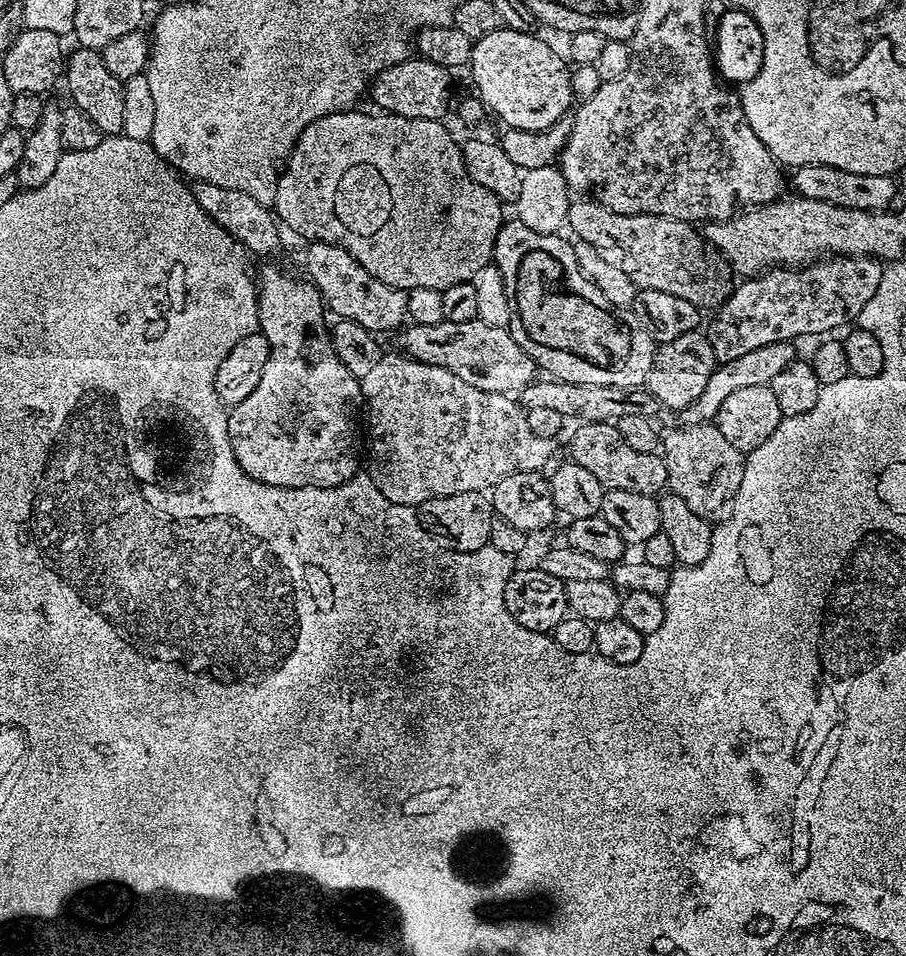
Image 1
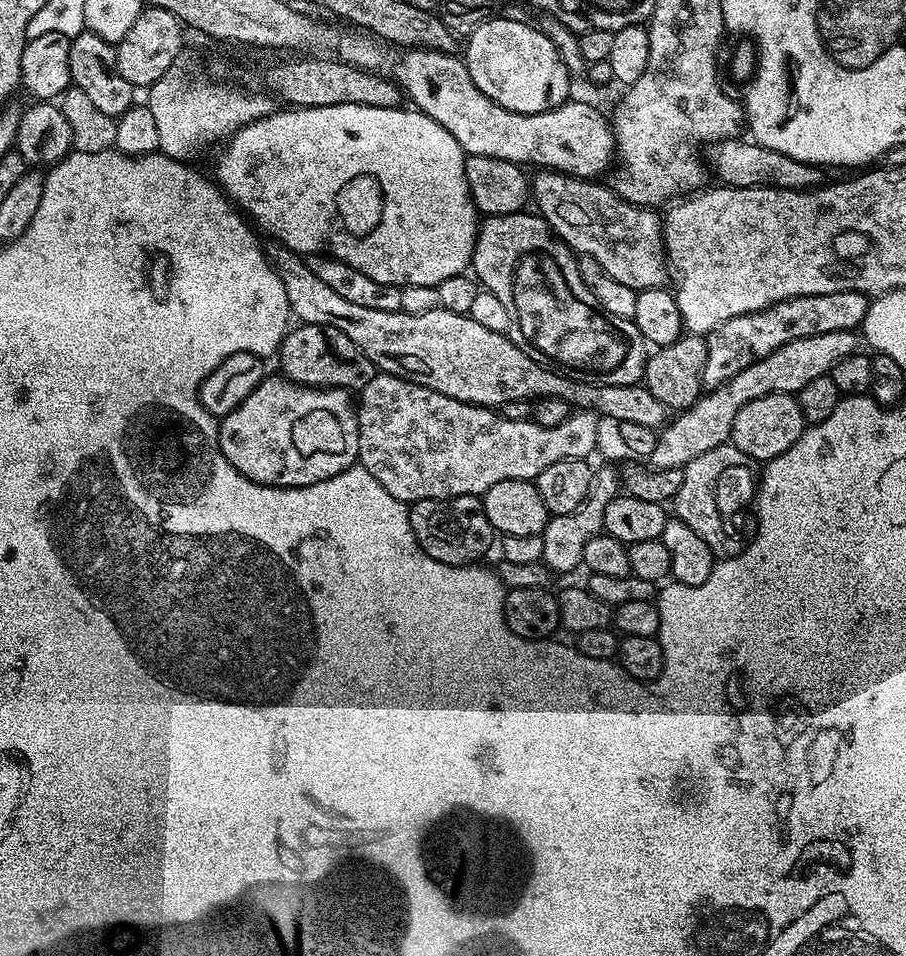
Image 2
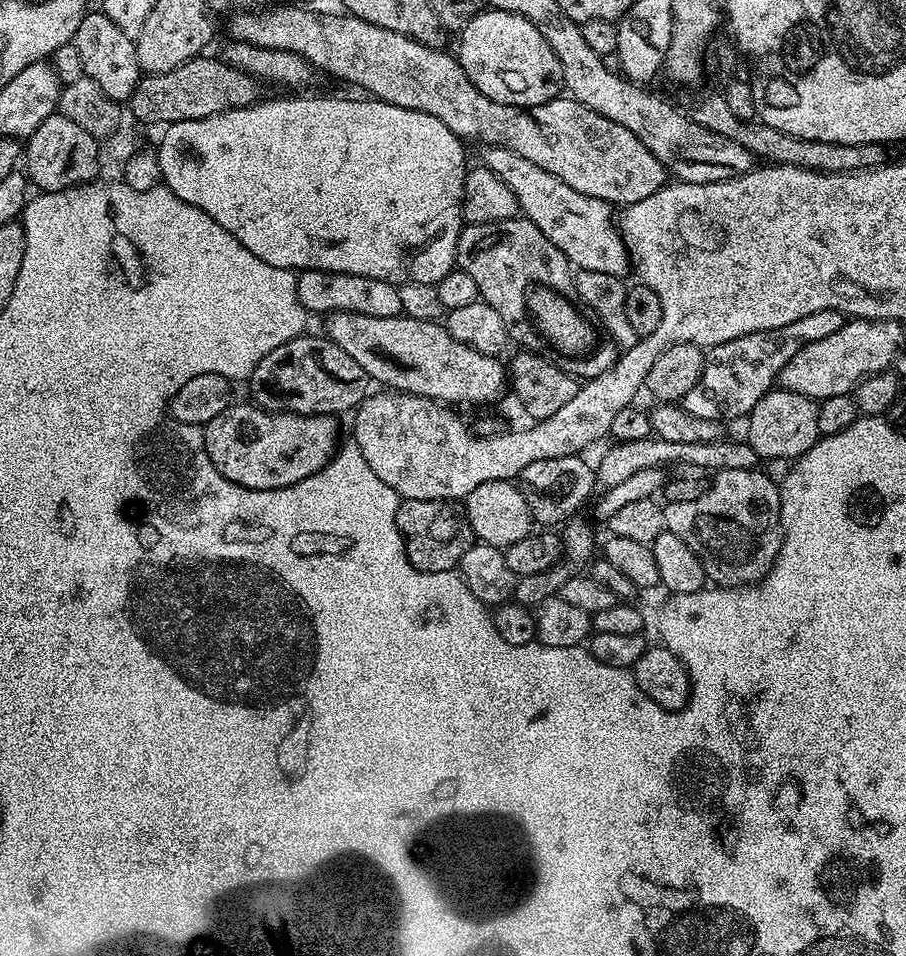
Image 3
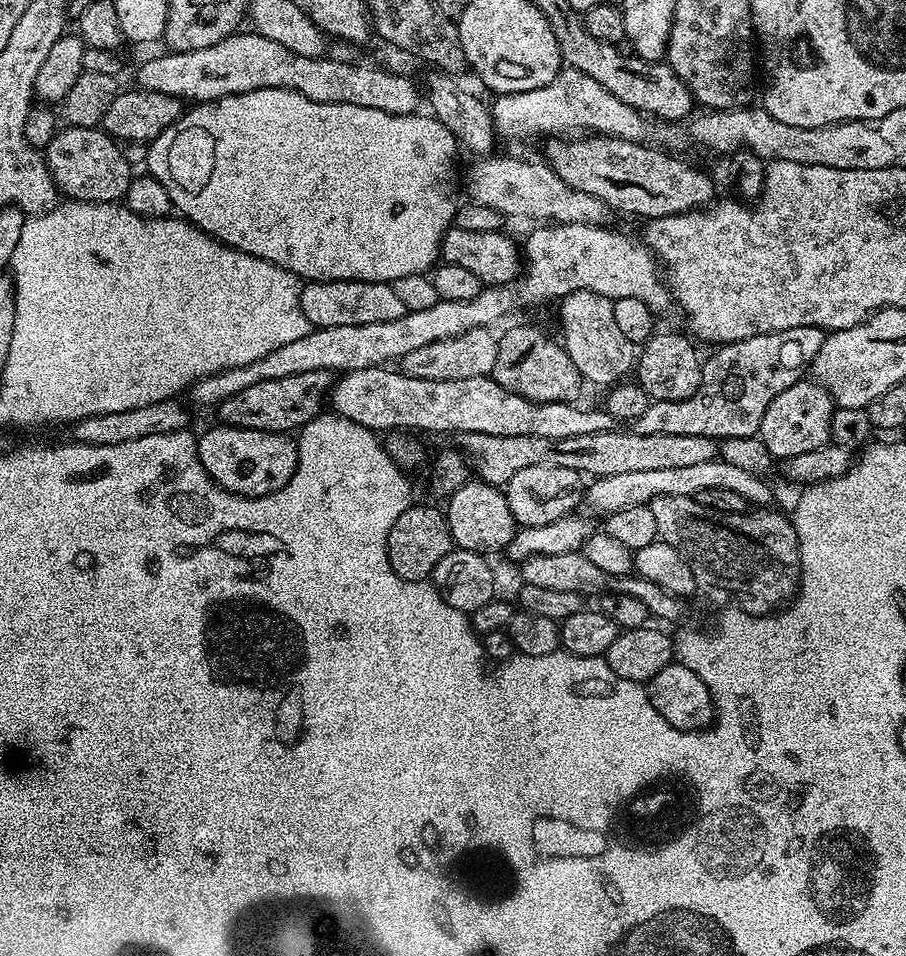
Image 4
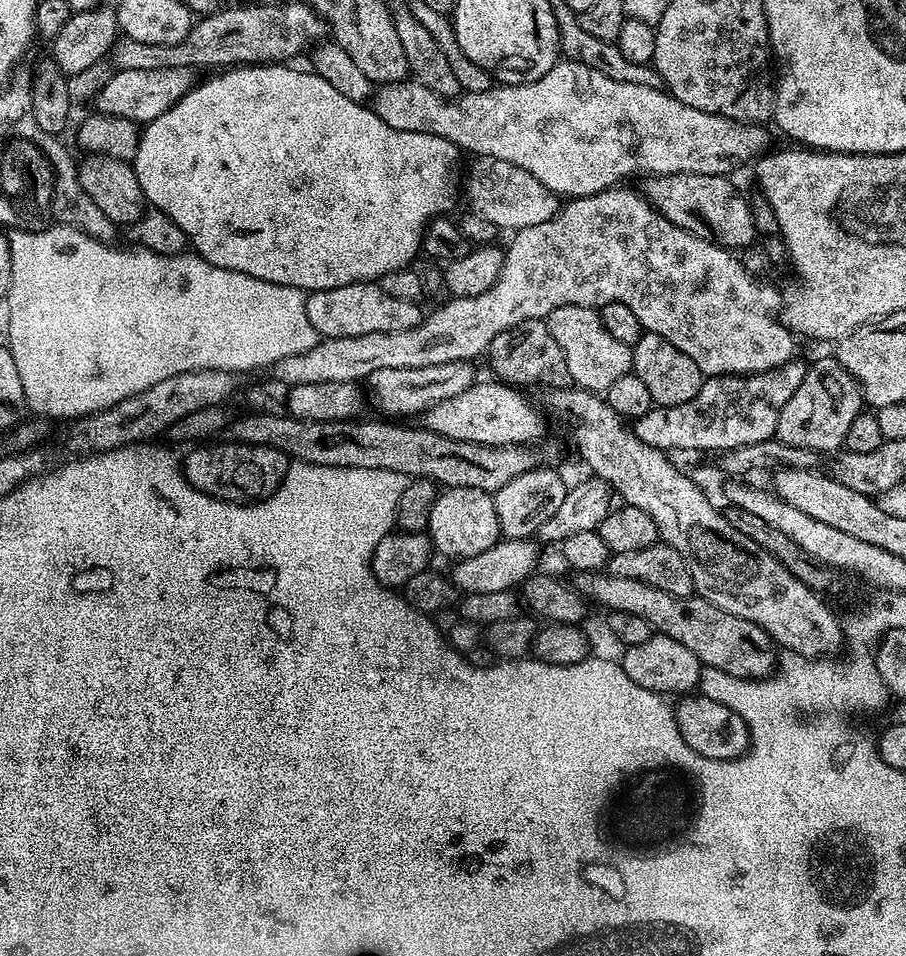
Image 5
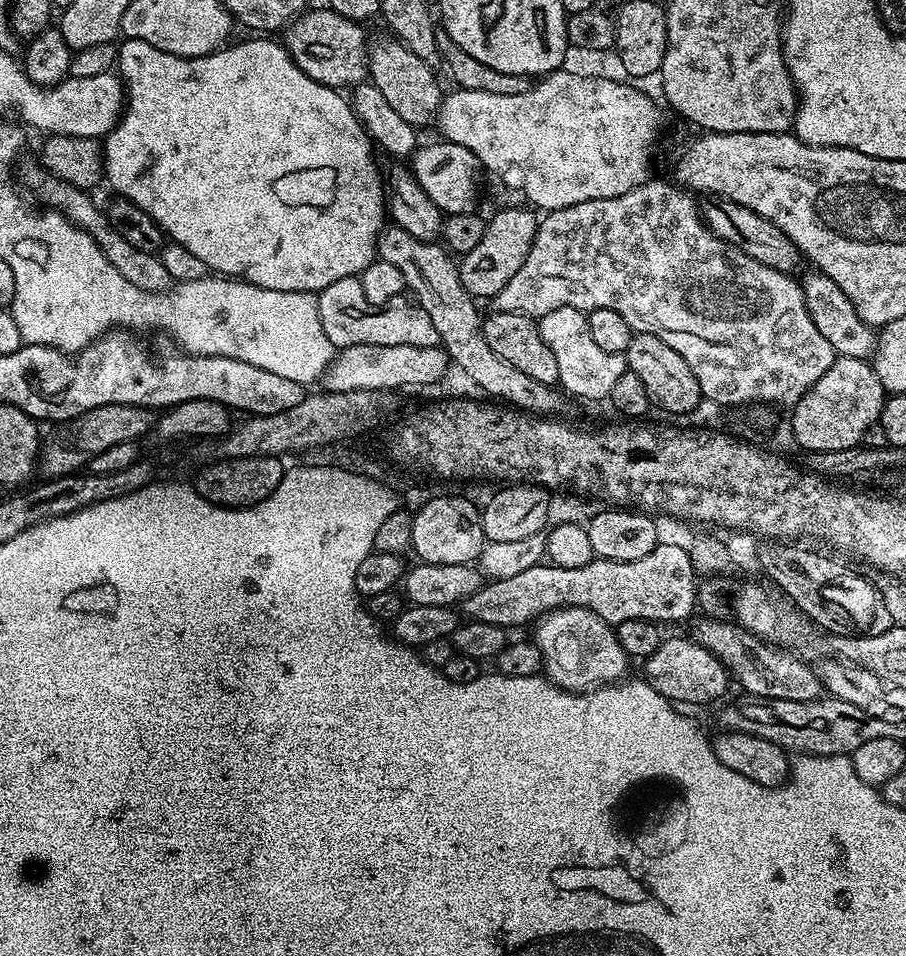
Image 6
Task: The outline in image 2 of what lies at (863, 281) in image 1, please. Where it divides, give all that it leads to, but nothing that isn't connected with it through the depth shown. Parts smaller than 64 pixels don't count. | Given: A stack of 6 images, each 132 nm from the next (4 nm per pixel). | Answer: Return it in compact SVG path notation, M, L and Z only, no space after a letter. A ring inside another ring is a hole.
M827 292L790 298L761 312L742 314L738 318L730 318L730 322L722 322L722 326L718 326L706 337L708 353L706 366L702 370L704 388L711 390L722 386L751 363L773 354L774 350L786 345L786 342L810 338L814 334L859 329L868 313L869 303L869 297L862 292Z

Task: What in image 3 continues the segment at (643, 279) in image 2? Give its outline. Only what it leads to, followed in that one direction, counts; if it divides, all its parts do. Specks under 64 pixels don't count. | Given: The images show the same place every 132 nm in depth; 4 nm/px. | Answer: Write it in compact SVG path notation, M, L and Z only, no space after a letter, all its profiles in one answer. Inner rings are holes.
M488 146L483 152L483 167L498 174L498 178L502 178L502 182L514 190L514 198L518 198L521 213L527 220L534 222L534 226L538 226L538 230L542 230L542 234L546 234L546 238L550 238L550 242L554 242L562 254L566 254L569 264L577 269L598 270L601 274L627 277L628 268L630 272L630 252L620 237L613 205L602 198L578 194L578 190L554 178L554 174L546 174L542 166L534 166L534 162L522 158L522 154L514 154L514 150Z

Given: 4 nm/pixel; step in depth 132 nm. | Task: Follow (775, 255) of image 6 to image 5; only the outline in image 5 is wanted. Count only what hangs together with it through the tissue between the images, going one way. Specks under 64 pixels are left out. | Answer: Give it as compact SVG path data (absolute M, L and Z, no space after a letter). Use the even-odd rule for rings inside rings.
M670 174L669 176L649 176L643 181L643 196L652 203L674 226L708 240L719 248L740 250L748 248L756 236L756 220L752 217L752 208L740 197L740 192L731 184L728 176L711 176L710 174Z

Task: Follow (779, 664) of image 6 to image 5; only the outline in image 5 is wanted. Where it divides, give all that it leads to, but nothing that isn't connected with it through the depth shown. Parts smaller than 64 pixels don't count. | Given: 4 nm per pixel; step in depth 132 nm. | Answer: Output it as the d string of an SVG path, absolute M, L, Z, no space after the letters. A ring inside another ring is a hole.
M604 570L582 572L575 579L574 586L585 601L592 603L593 600L608 612L638 614L638 618L646 618L659 635L674 638L674 642L682 642L682 646L689 648L705 669L725 672L733 681L762 680L777 671L778 648L762 626L746 622L746 618L738 618L738 614L726 614L726 610L698 595L666 594L666 590L658 590L658 586L613 576Z

